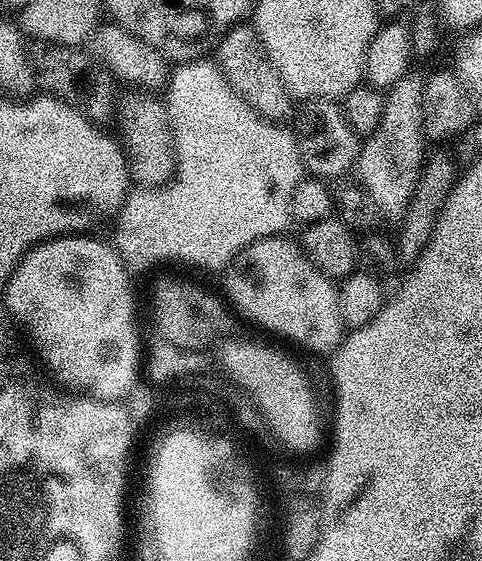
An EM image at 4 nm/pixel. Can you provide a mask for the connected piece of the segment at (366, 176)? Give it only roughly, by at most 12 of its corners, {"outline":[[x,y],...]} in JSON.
{"outline":[[425,77],[387,89],[359,183],[400,222],[426,157]]}

